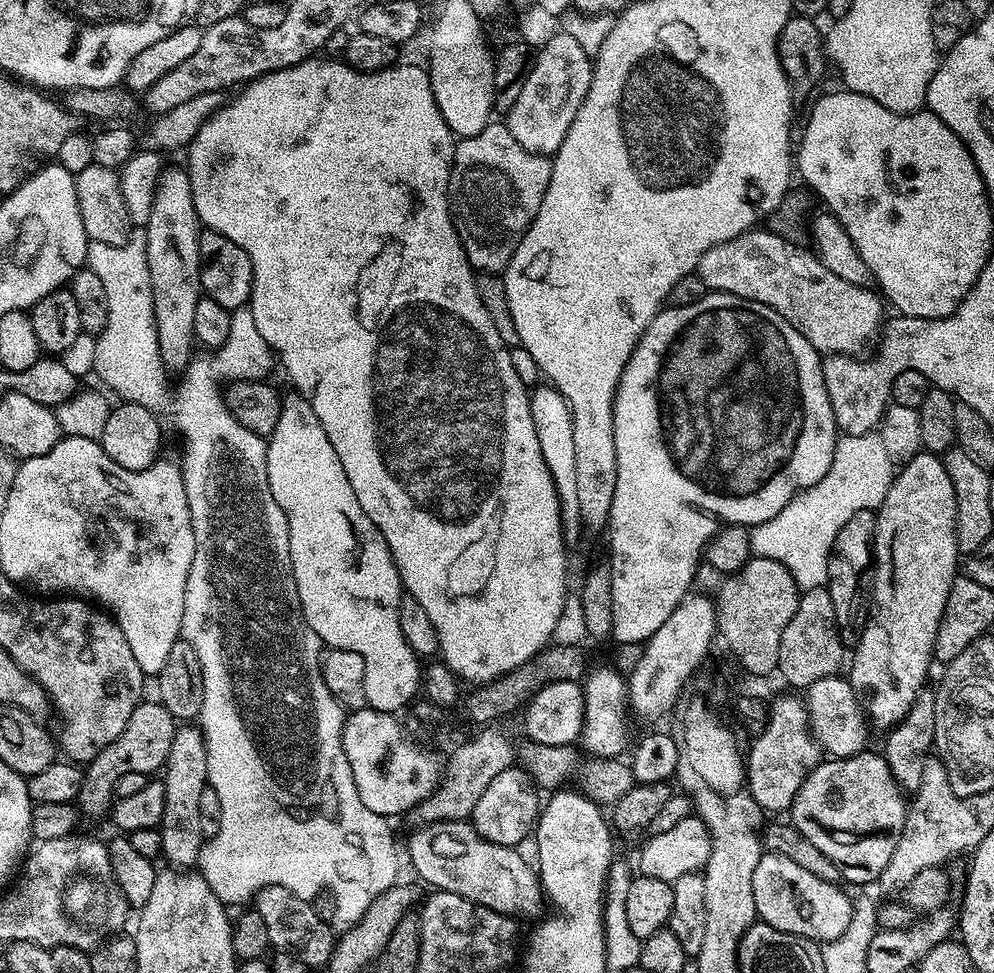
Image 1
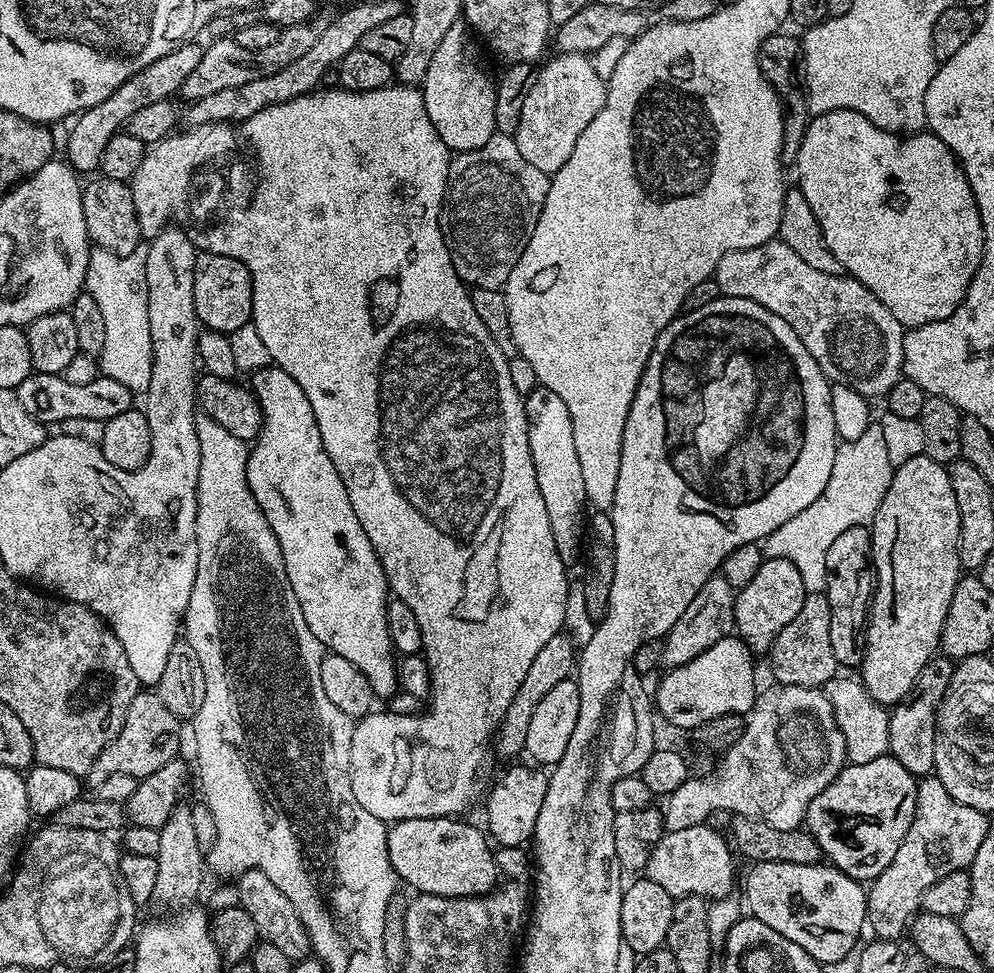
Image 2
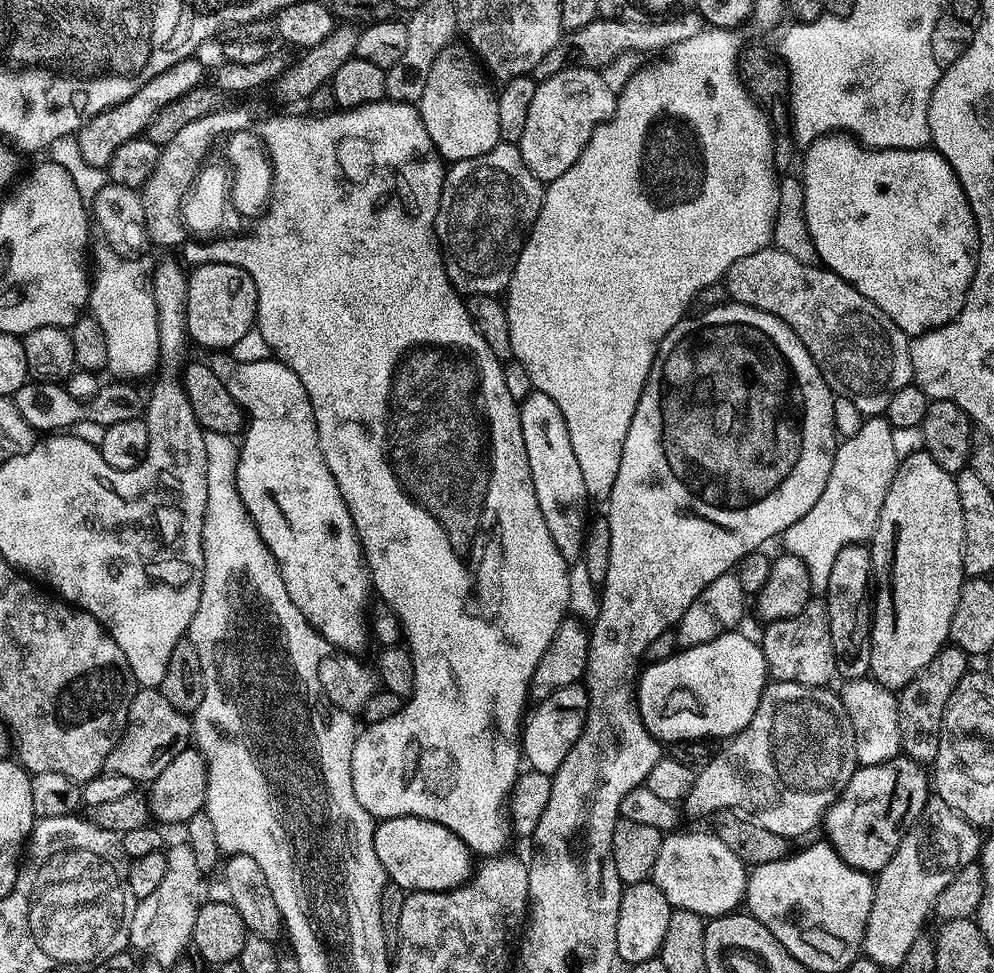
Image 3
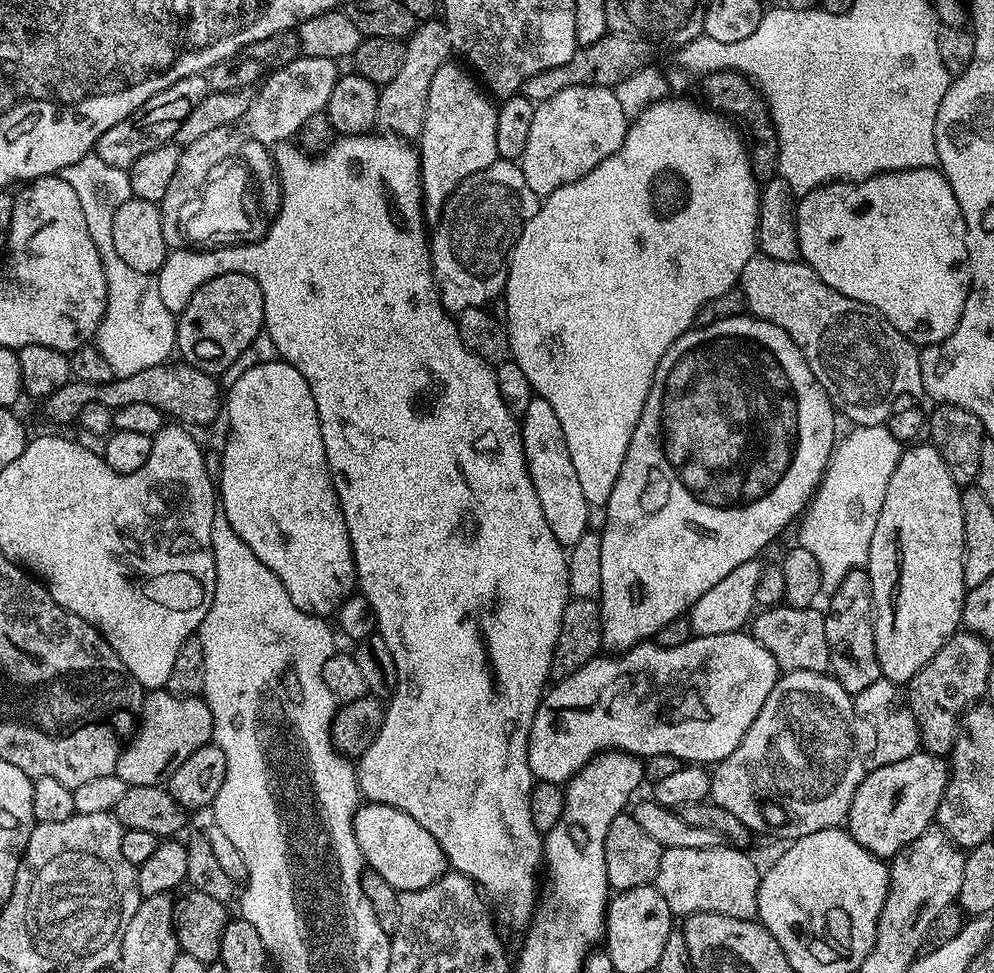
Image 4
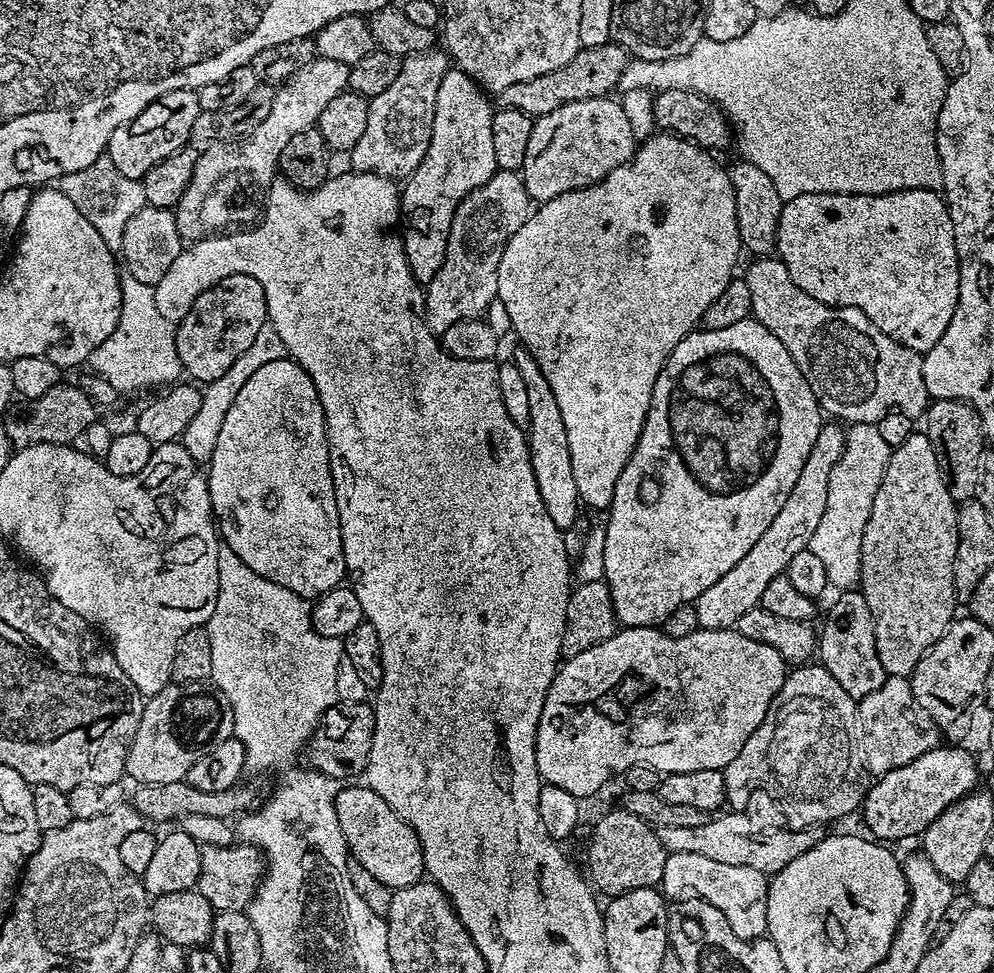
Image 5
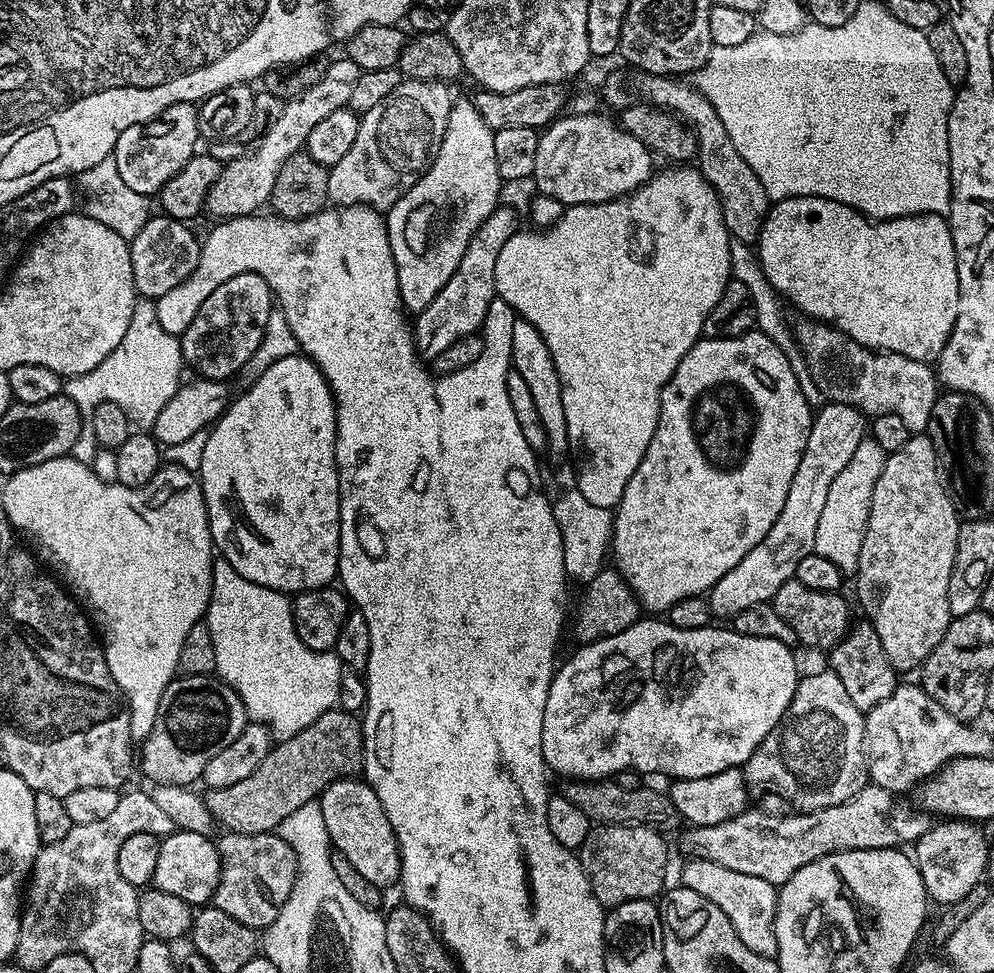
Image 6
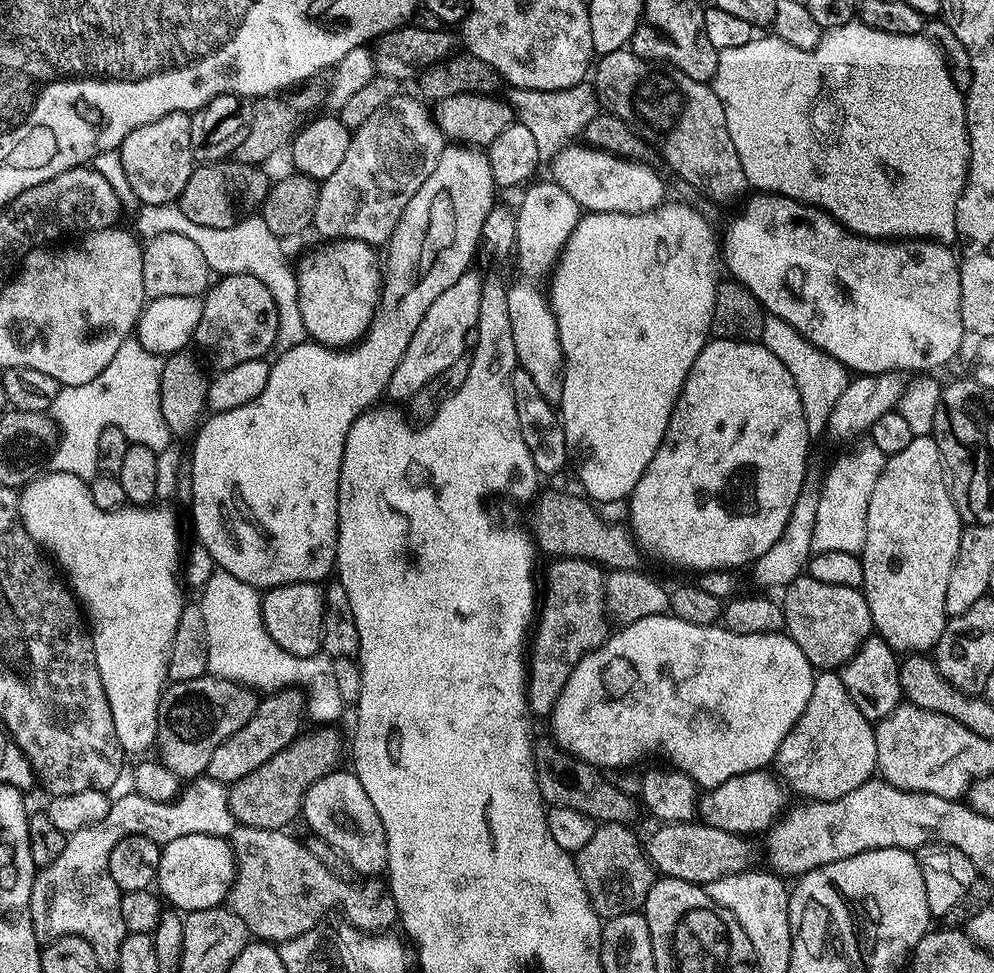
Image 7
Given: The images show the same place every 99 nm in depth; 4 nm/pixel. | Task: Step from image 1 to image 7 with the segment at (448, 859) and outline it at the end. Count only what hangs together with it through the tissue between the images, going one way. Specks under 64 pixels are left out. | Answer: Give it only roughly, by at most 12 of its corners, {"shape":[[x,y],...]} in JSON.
{"shape":[[355,771],[304,796],[308,832],[357,874],[387,869],[386,830]]}

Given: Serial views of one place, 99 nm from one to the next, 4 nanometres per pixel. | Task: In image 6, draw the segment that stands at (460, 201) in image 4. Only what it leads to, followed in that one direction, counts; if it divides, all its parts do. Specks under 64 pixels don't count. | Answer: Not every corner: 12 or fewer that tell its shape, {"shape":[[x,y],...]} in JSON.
{"shape":[[497,206],[434,302],[415,317],[425,361],[479,333],[497,299],[494,266],[518,231]]}

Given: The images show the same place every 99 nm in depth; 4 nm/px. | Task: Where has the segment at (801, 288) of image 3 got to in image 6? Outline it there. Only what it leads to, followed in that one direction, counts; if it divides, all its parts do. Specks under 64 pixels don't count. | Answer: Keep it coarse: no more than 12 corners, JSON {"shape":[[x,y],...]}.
{"shape":[[811,318],[795,338],[829,401],[927,433],[938,376]]}

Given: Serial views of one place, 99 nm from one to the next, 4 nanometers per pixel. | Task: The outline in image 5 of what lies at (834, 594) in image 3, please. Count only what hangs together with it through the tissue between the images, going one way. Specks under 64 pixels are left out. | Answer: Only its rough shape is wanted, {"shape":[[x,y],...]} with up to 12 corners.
{"shape":[[844,590],[818,660],[859,702],[889,675],[863,591]]}

